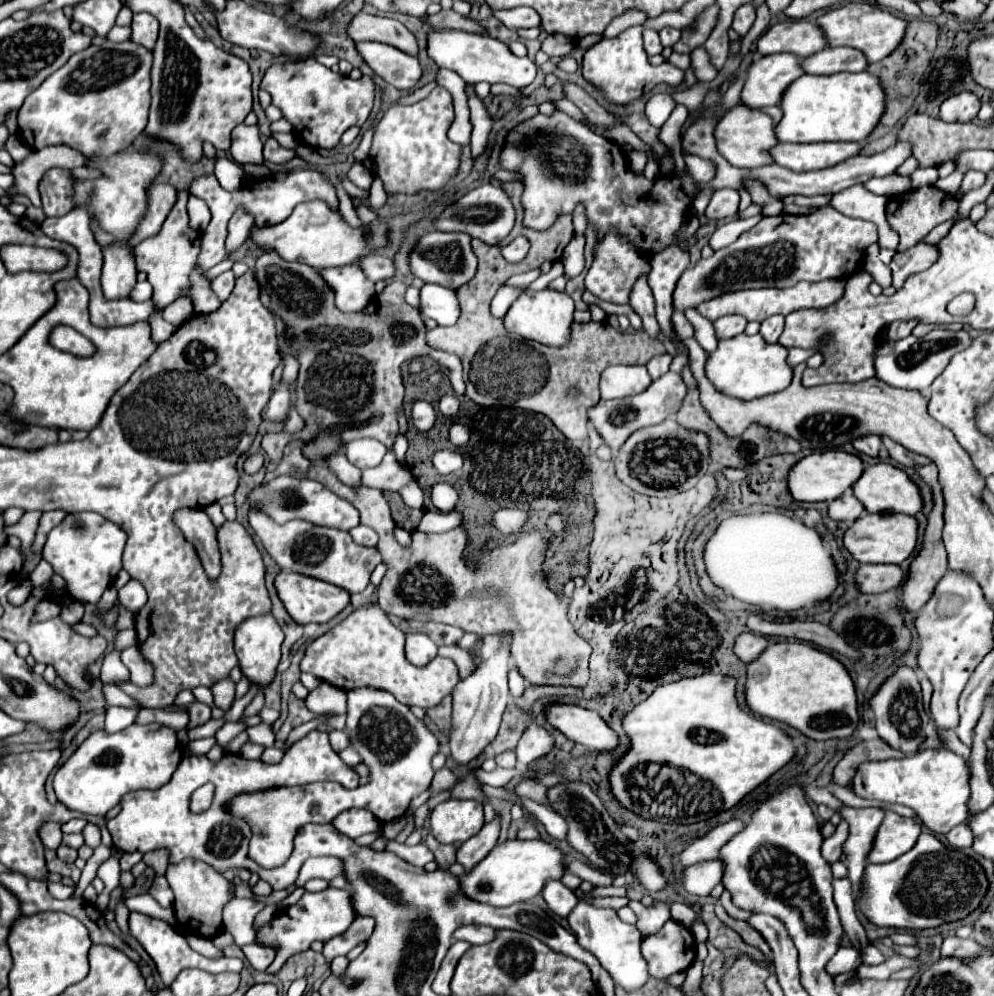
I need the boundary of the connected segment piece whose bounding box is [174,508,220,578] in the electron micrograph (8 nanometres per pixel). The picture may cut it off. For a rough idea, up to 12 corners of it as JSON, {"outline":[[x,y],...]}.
{"outline":[[194,508],[176,510],[174,524],[198,550],[210,578],[220,572],[216,528]]}

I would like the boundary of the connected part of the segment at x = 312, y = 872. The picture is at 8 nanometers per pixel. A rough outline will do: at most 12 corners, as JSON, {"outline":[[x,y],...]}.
{"outline":[[310,858],[304,862],[295,886],[310,878],[330,882],[342,874],[338,858]]}

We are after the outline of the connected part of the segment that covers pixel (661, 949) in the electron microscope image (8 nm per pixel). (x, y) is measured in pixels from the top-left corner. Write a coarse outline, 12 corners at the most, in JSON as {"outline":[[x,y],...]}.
{"outline":[[668,920],[640,944],[656,980],[696,958],[692,932]]}

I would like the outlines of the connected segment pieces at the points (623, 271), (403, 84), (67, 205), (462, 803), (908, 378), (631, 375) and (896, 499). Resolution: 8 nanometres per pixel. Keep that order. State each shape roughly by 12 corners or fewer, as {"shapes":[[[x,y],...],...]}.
{"shapes":[[[616,232],[598,248],[586,290],[630,304],[630,290],[650,262]],[[380,42],[356,48],[376,74],[398,90],[422,78],[418,58]],[[50,168],[40,180],[46,216],[72,210],[68,170]],[[446,800],[430,814],[442,844],[466,842],[484,824],[476,800]],[[966,330],[884,342],[878,380],[928,392],[948,360],[970,346]],[[646,366],[602,372],[604,400],[628,398],[650,386]],[[892,464],[866,466],[852,486],[866,512],[916,514],[922,498]]]}

